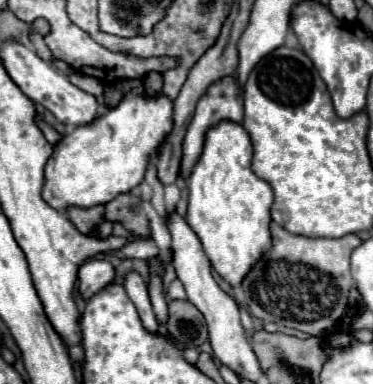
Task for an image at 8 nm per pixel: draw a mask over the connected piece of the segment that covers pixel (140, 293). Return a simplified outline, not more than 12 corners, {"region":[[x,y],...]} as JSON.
{"region":[[137,272],[125,276],[125,290],[141,316],[145,330],[155,334],[147,286]]}

